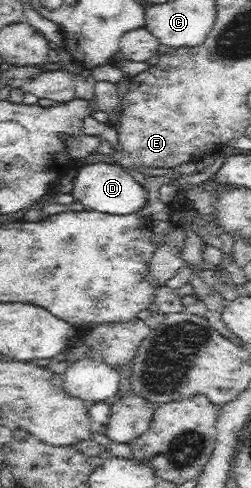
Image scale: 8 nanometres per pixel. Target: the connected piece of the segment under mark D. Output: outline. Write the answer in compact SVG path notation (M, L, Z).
M91 163L78 168L71 195L82 203L86 210L114 215L140 212L147 205L145 187L131 177L121 165L115 163Z

